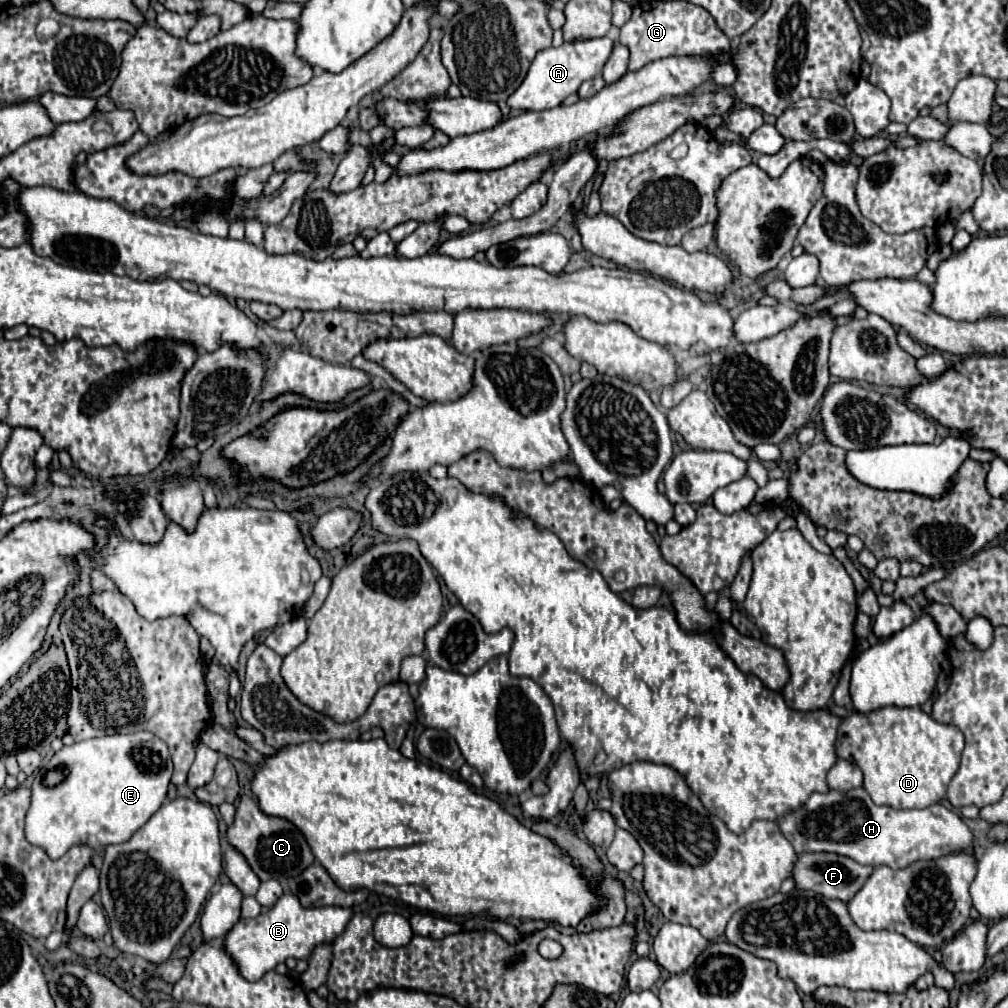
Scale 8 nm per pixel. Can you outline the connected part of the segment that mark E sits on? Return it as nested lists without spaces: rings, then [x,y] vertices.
[[[148,731],[128,735],[108,735],[64,745],[54,757],[34,773],[32,803],[26,813],[26,839],[46,851],[50,859],[62,857],[72,845],[102,849],[112,843],[124,843],[140,829],[166,799],[172,777],[172,761],[164,741]]]

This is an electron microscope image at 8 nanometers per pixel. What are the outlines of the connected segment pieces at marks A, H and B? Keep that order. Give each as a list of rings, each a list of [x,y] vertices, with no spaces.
[[[596,37],[596,39],[570,41],[560,47],[548,47],[544,51],[536,53],[526,79],[508,97],[508,105],[512,109],[526,109],[526,111],[542,111],[542,109],[558,107],[568,95],[576,93],[584,81],[594,79],[596,75],[602,73],[602,67],[610,57],[612,47],[614,47],[612,39]]]
[[[864,787],[846,791],[846,797],[840,791],[812,793],[806,805],[780,817],[778,825],[796,853],[830,851],[872,867],[886,865],[892,869],[906,869],[916,861],[930,861],[958,851],[974,855],[976,849],[972,831],[942,803],[898,811],[876,805]]]
[[[284,893],[272,909],[260,913],[254,919],[240,919],[224,935],[224,951],[232,957],[234,965],[246,981],[260,981],[266,971],[274,969],[278,963],[284,963],[288,957],[306,959],[318,941],[334,941],[346,929],[350,917],[352,911],[342,907],[304,909],[298,905],[294,895]]]

